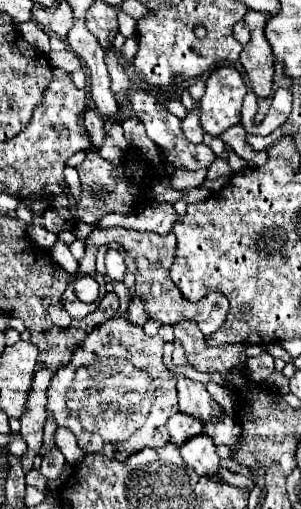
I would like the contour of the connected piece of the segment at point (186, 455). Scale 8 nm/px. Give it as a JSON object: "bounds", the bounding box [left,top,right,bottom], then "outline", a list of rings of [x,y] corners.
{"bounds":[180,434,220,474],"outline":[[[198,434],[196,438],[188,438],[184,446],[180,446],[180,454],[188,466],[192,466],[198,474],[218,474],[220,458],[216,454],[216,446],[212,438],[206,434]]]}

